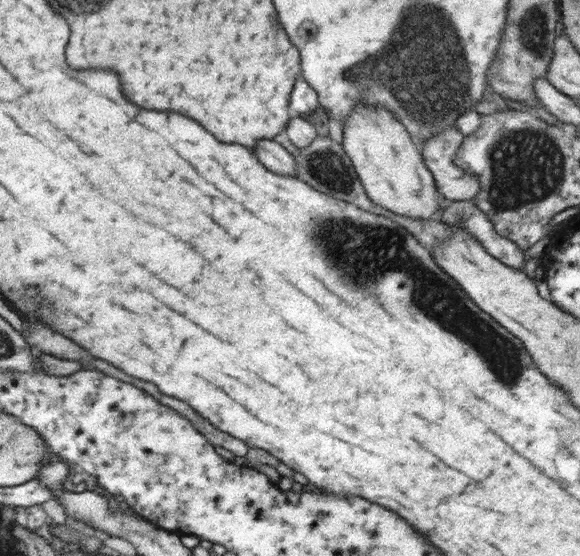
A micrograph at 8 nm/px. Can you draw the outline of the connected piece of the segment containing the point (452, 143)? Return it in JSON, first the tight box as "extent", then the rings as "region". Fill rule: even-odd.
{"extent":[420,126,481,202],"region":[[[454,126],[432,135],[420,146],[425,165],[434,177],[437,191],[446,202],[471,201],[481,189],[477,176],[468,174],[455,164],[455,152],[463,143],[463,137]]]}

